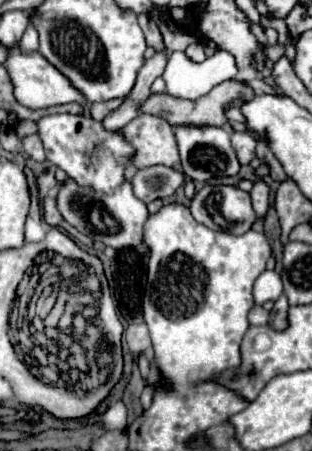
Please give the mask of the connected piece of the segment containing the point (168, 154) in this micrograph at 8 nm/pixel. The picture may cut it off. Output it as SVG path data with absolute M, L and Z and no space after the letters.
M140 114L122 128L122 134L136 148L136 156L132 160L136 168L148 168L156 164L176 166L180 162L174 126L160 116Z

